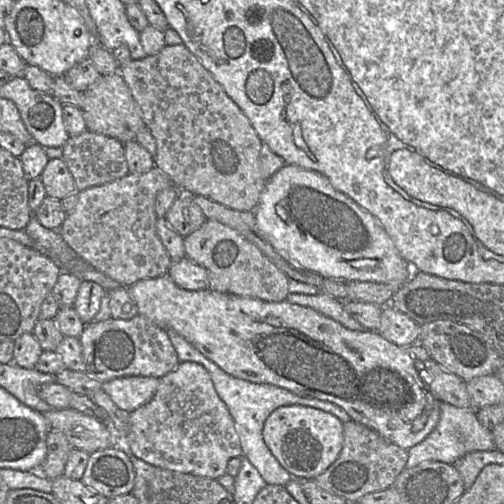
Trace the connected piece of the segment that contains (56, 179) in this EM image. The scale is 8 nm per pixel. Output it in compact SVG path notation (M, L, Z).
M63 158L50 159L40 176L46 196L62 200L77 191L74 178Z

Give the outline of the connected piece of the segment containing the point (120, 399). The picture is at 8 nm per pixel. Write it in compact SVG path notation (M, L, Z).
M123 376L102 382L103 390L122 410L132 412L148 403L159 385L159 378Z

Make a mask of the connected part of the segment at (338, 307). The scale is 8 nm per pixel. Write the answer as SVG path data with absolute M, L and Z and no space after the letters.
M289 293L285 299L288 303L310 307L317 312L329 317L349 330L360 331L364 327L353 319L344 309L343 302L324 293L305 295Z

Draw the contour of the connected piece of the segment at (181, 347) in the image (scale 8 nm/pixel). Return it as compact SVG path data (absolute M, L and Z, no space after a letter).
M165 328L165 331L177 353L180 362L195 362L202 365L206 369L219 398L225 403L229 413L233 418L235 429L237 431L242 449L243 455L241 457L247 458L259 472L263 480L269 485L284 486L291 478L291 475L280 465L263 440L263 425L272 411L281 406L296 404L316 408L330 413L336 416L343 423L350 419L348 414L334 403L315 398L298 396L284 388L277 387L275 385L253 383L229 375L215 363L202 355L176 331L171 328Z

